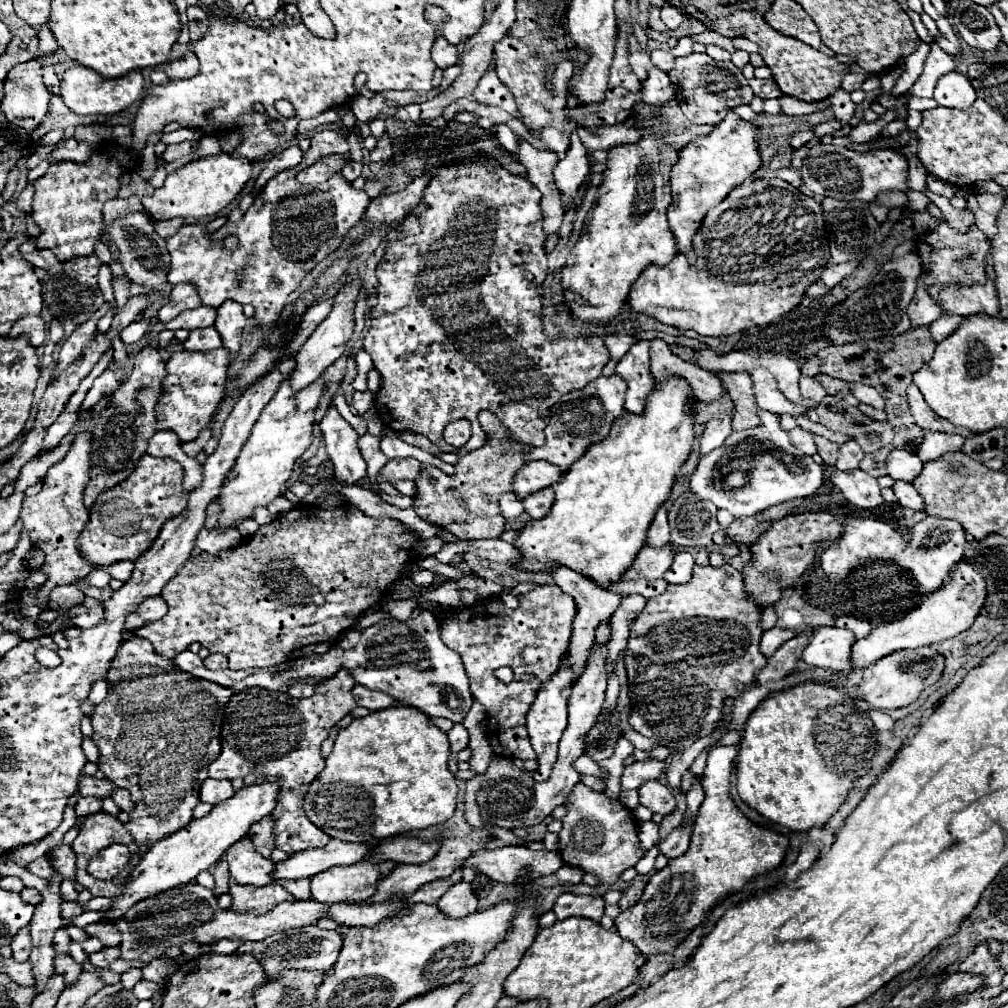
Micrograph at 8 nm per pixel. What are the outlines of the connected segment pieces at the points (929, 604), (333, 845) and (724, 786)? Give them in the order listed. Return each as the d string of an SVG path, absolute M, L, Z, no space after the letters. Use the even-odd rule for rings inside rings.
M964 562L956 564L952 568L948 580L934 594L926 596L916 610L906 614L902 620L876 626L870 636L866 636L854 644L854 664L858 664L858 668L854 668L854 672L846 674L850 678L849 684L858 684L862 680L862 670L866 666L878 662L880 658L884 658L896 650L904 650L904 648L914 650L914 648L922 648L922 646L932 646L932 644L954 638L960 632L968 630L974 624L976 616L980 614L984 600L986 600L984 576L980 572L976 572L970 564L964 564Z
M332 838L322 848L312 848L312 850L288 854L286 860L274 864L272 876L274 876L274 880L312 878L328 868L334 868L334 866L356 864L366 858L366 852L370 852L368 844L350 844L350 842L342 842L342 840Z
M716 746L714 750L710 750L708 764L706 764L704 778L702 778L706 798L696 814L688 852L682 854L680 858L670 860L666 868L662 868L654 876L650 876L640 902L630 906L628 910L624 910L614 920L618 934L624 936L626 940L634 942L634 946L644 956L658 954L658 952L672 952L678 944L682 944L682 940L706 918L706 914L720 900L724 900L728 894L740 890L740 888L744 888L756 876L778 868L788 850L788 838L784 834L778 834L770 828L762 828L762 826L754 824L734 804L734 800L730 796L730 774L732 774L732 762L734 762L736 754L738 754L738 746Z

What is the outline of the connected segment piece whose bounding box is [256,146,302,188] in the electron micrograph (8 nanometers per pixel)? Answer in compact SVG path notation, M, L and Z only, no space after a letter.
M290 146L290 148L282 150L282 152L278 152L274 158L268 160L266 168L262 170L262 174L260 174L258 180L256 180L256 186L258 186L258 188L264 188L264 184L266 184L270 178L274 178L276 174L280 174L280 172L286 170L286 168L298 166L300 162L302 162L302 150L300 150L298 146Z

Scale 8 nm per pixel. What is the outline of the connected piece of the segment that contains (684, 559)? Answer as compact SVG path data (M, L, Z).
M678 552L674 558L674 564L664 574L664 578L670 584L686 584L692 578L692 568L694 568L692 554L690 552Z

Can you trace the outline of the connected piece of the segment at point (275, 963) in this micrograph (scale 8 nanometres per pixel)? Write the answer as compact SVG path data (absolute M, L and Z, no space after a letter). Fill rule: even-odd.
M318 926L310 928L292 928L282 936L270 936L270 940L260 942L242 942L236 948L236 956L252 954L262 964L266 976L278 976L282 970L302 968L302 970L330 970L342 948L342 934L332 930L320 930Z

